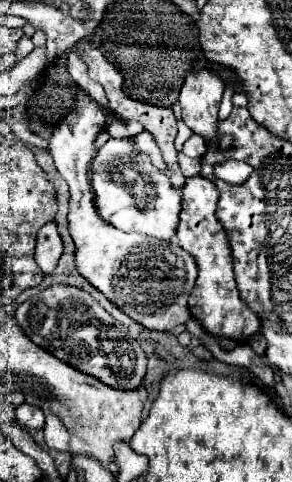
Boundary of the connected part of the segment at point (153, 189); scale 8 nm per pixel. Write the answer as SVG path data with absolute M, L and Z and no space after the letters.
M109 138L101 146L93 160L93 192L99 216L123 232L139 232L159 240L171 240L177 230L181 196L145 154L133 150L127 138Z

